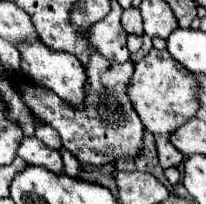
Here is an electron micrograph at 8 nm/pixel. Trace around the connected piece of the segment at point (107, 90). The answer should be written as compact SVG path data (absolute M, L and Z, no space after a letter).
M94 54L90 58L90 66L86 68L88 84L86 84L84 110L70 110L70 106L64 100L60 100L56 94L50 94L50 90L42 90L40 86L32 84L26 78L16 82L16 86L26 106L32 112L36 112L36 116L40 116L42 120L46 120L58 130L62 138L62 146L66 150L70 150L84 164L102 166L106 162L114 162L116 158L134 156L142 148L144 126L126 96L126 84L132 72L134 72L132 62L118 64L102 58L100 54Z

